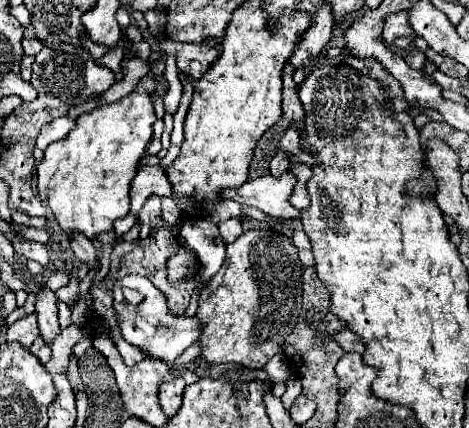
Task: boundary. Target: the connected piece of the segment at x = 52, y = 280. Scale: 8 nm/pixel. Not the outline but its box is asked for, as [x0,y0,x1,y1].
[44,272,69,292]

